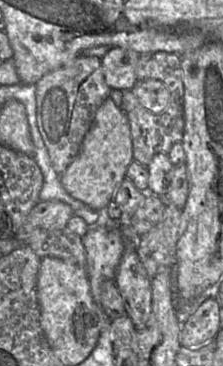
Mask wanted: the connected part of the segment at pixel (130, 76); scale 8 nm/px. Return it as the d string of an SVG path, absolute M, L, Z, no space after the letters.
M112 47L101 59L106 84L112 90L127 90L136 82L137 52L124 48Z

